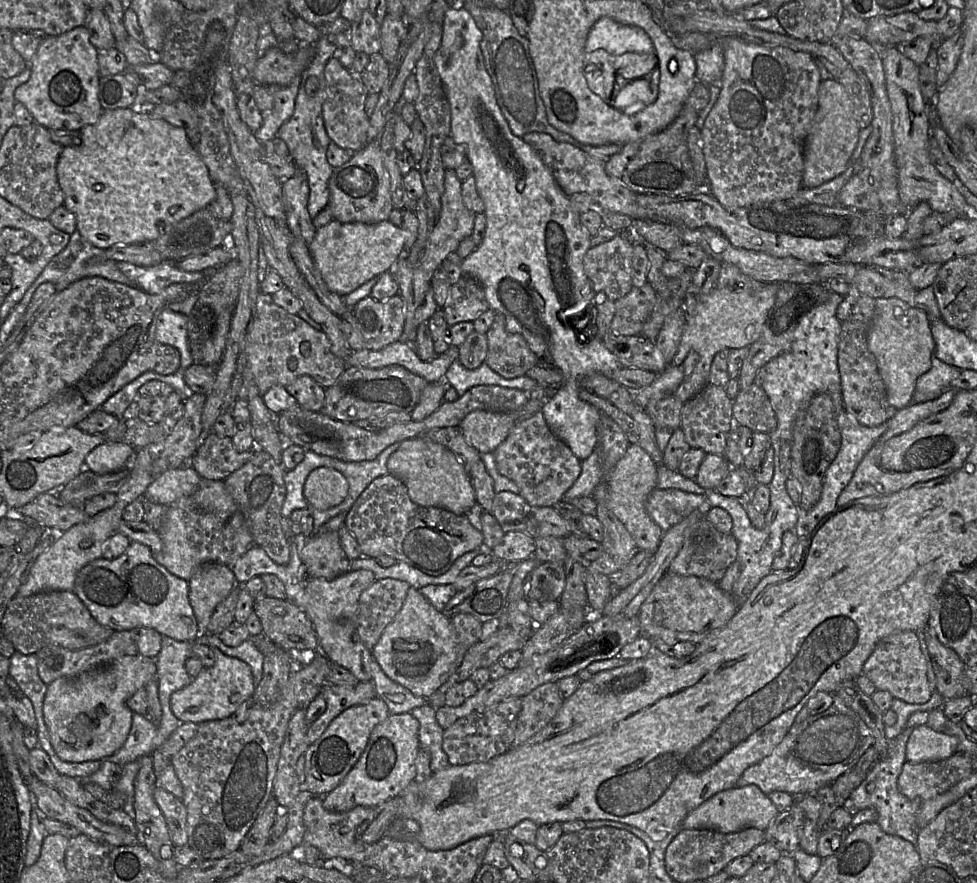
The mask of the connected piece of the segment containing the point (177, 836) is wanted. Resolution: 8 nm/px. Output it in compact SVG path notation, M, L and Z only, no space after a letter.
M155 787L153 796L166 820L174 846L187 845L187 811L182 800L160 787Z

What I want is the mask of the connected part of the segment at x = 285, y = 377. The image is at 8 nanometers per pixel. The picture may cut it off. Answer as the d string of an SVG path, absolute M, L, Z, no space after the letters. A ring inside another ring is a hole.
M259 292L252 327L246 335L246 365L243 381L254 380L262 397L272 386L287 387L299 376L312 377L323 388L331 387L347 368L344 360L331 352L331 344L322 330L310 326L297 314L290 314L277 306L269 294ZM309 343L307 356L301 354L300 345Z

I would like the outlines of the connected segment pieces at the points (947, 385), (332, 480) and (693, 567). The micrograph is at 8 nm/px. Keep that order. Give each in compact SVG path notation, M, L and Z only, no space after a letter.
M933 354L930 370L922 374L917 380L911 404L940 397L945 391L951 389L951 382L959 377L961 371L958 367L940 361Z
M320 467L312 471L304 484L304 496L311 511L324 511L344 501L348 494L348 482L338 471Z
M705 517L686 532L683 545L671 562L667 572L682 576L697 576L718 583L728 567L736 560L738 543L734 536L719 532Z

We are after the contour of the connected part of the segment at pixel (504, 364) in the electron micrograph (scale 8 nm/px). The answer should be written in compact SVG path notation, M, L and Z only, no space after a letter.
M496 313L486 335L488 353L484 363L502 377L513 379L525 376L530 369L541 363L521 334L506 330L503 314Z

